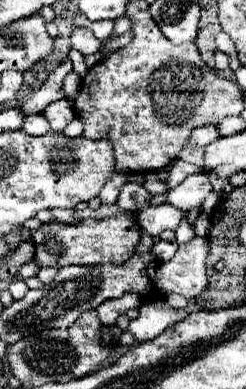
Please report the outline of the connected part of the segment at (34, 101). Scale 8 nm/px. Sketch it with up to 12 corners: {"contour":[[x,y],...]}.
{"contour":[[71,59],[45,79],[43,87],[25,101],[25,115],[43,111],[65,99],[63,79],[71,73]]}

